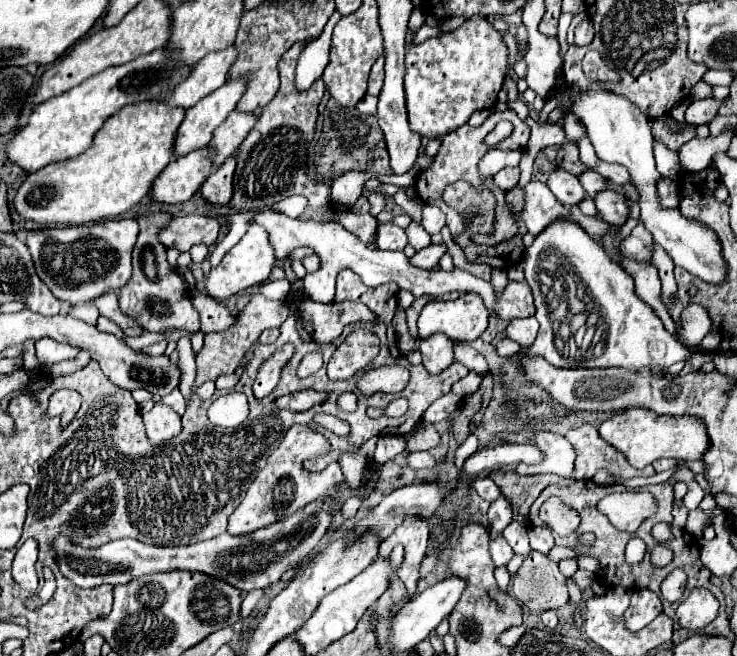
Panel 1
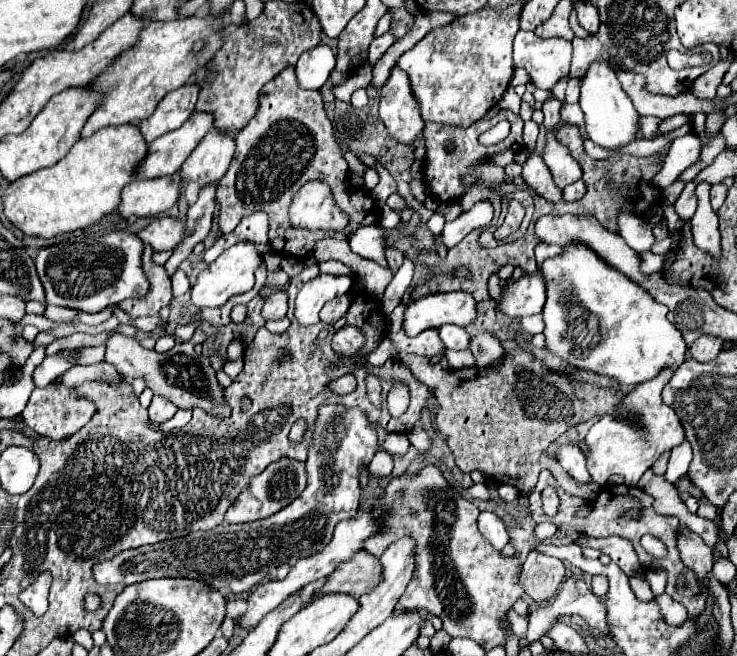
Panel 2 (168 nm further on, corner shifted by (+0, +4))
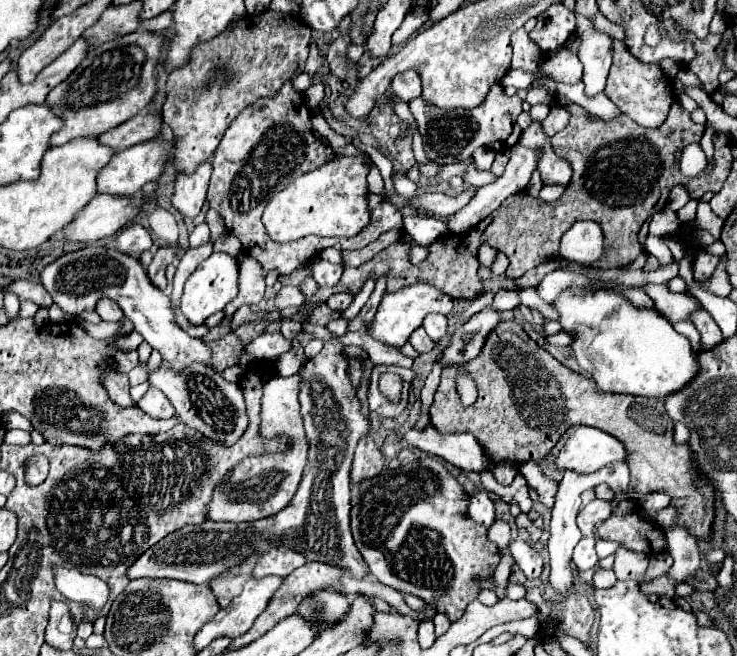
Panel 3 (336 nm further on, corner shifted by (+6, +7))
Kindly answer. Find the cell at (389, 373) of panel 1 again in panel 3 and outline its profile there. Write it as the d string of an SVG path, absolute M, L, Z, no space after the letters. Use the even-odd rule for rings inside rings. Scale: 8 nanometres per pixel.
M517 321L499 323L497 329L489 333L485 349L469 363L463 363L461 367L447 365L443 369L429 417L439 433L473 433L493 463L509 461L511 465L545 461L551 447L555 447L571 425L589 425L607 431L629 449L629 497L639 499L645 493L661 489L669 493L673 505L681 509L675 523L685 525L697 539L707 539L709 535L715 505L713 487L697 477L687 445L673 443L673 421L663 407L663 399L605 393L597 389L591 377L567 369L529 339ZM459 371L465 371L479 391L477 401L469 407L459 399L455 383Z

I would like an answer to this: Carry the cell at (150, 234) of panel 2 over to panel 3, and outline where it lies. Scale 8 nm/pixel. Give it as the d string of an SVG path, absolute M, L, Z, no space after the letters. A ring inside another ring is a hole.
M135 223L135 225L125 227L125 229L119 233L115 245L117 245L117 249L123 251L123 253L139 255L139 253L143 253L143 251L147 251L147 249L153 247L153 239L151 239L151 233L149 233L143 225L137 225L137 223Z

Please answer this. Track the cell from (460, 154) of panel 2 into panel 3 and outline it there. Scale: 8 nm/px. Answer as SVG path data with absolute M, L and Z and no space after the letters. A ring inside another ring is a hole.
M493 85L489 97L485 97L485 103L471 111L461 111L461 109L443 111L433 105L425 105L425 101L421 99L411 101L409 107L413 117L417 119L427 157L437 165L445 165L471 157L477 147L491 147L495 151L511 149L523 133L521 127L517 125L517 117L523 111L521 103L523 101L517 95L509 97L503 93L501 85Z

